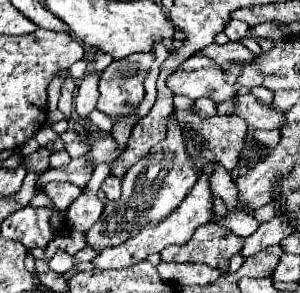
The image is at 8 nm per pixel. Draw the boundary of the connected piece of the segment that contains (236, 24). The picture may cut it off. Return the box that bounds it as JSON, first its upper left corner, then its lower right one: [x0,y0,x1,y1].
[224,20,248,42]

